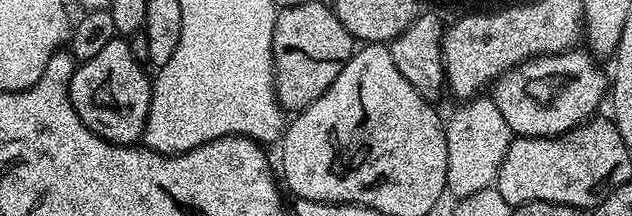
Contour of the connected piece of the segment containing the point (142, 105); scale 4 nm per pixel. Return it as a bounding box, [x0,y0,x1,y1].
[68,36,153,146]

